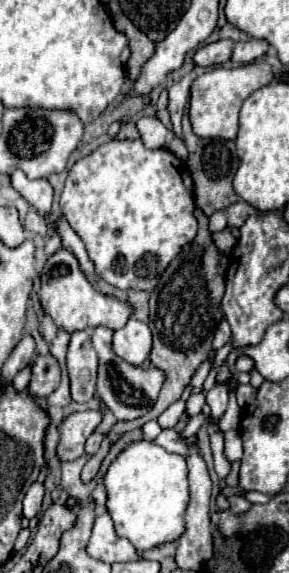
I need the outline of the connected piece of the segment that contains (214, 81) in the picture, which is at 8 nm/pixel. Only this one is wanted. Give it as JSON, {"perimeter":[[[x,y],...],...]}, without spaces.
{"perimeter":[[[258,59],[254,63],[236,67],[236,69],[212,69],[200,75],[192,83],[192,101],[190,101],[190,121],[194,133],[198,137],[210,139],[236,139],[238,133],[238,113],[246,97],[250,97],[256,89],[268,85],[272,81],[272,67]]]}

